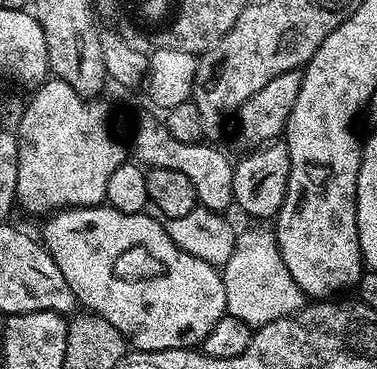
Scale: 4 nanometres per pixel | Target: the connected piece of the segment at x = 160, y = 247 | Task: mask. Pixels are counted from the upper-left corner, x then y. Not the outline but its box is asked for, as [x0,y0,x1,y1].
[42,203,228,351]

